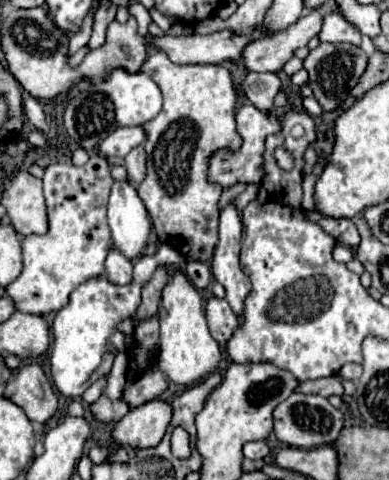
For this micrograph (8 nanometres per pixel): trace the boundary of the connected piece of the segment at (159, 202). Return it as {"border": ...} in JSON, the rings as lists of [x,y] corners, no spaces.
{"border":[[[163,51],[151,53],[143,67],[163,93],[161,113],[143,125],[147,131],[147,175],[137,191],[161,243],[173,245],[189,261],[209,261],[217,245],[219,197],[223,187],[209,181],[209,159],[219,149],[237,151],[241,137],[235,131],[235,89],[221,65],[175,65]]]}

